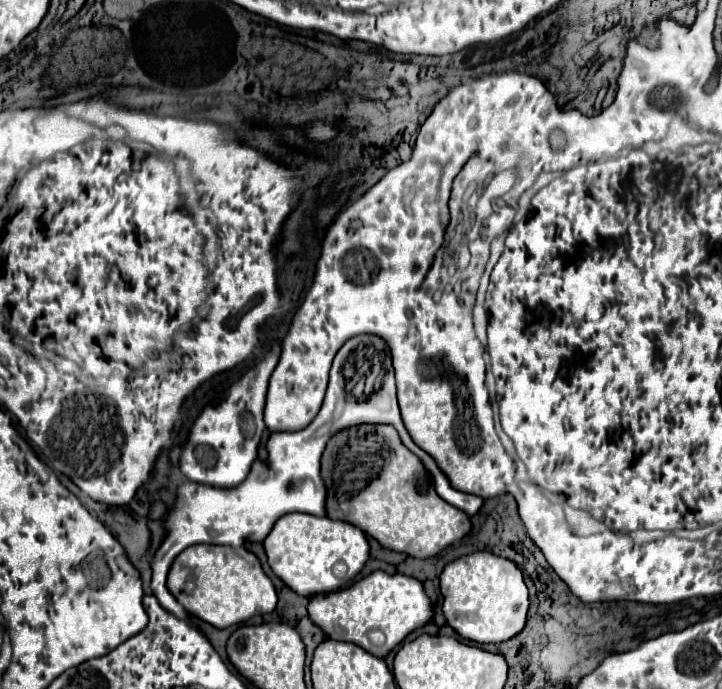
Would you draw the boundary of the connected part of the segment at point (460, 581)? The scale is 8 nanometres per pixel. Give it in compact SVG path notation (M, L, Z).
M474 552L450 562L440 576L446 622L466 640L496 644L514 638L526 624L528 588L520 568L492 552Z

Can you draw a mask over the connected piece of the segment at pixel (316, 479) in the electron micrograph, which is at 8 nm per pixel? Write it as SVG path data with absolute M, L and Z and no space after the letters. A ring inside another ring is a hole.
M360 334L360 336L350 338L338 350L338 354L332 362L332 368L330 368L330 384L328 384L326 398L324 398L324 404L322 404L318 416L304 430L274 432L266 444L268 462L266 464L258 462L252 468L252 474L248 474L244 484L236 486L236 490L216 490L210 486L184 482L178 488L176 508L170 512L170 516L166 520L168 534L166 534L162 546L158 548L158 552L152 560L152 584L150 586L152 586L152 592L158 598L160 606L164 606L168 612L176 614L180 620L188 622L186 610L178 604L178 600L166 588L168 570L170 570L174 558L184 548L194 546L194 544L228 544L232 548L238 548L244 542L264 540L268 536L268 532L272 530L274 522L284 514L306 512L306 514L314 514L314 516L326 516L326 494L328 494L328 490L326 490L324 480L320 476L322 452L324 452L328 440L336 432L350 428L350 426L360 426L360 424L392 424L398 430L404 446L410 452L414 452L422 460L426 470L432 474L434 484L436 484L436 492L440 498L444 498L452 506L464 510L468 516L474 516L482 508L484 500L480 496L454 490L450 486L448 478L444 476L444 472L432 460L432 456L428 456L422 448L418 448L412 442L410 434L406 432L406 428L402 424L400 410L398 410L390 348L378 336ZM344 372L352 372L352 374L356 374L356 378L360 376L360 372L364 374L364 388L362 388L362 396L358 400L348 390L348 380L350 380L348 376L352 376L352 374L344 374Z

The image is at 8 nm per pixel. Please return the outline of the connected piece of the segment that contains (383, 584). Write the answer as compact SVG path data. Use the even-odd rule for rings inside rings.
M376 570L348 588L314 596L310 600L308 614L310 614L310 620L326 632L328 638L358 644L370 654L384 658L412 630L426 626L432 620L434 610L432 610L430 598L424 592L424 586L416 578L410 578L404 574L390 576L382 570ZM372 630L382 630L386 634L386 642L382 646L374 646L370 642L368 632Z

